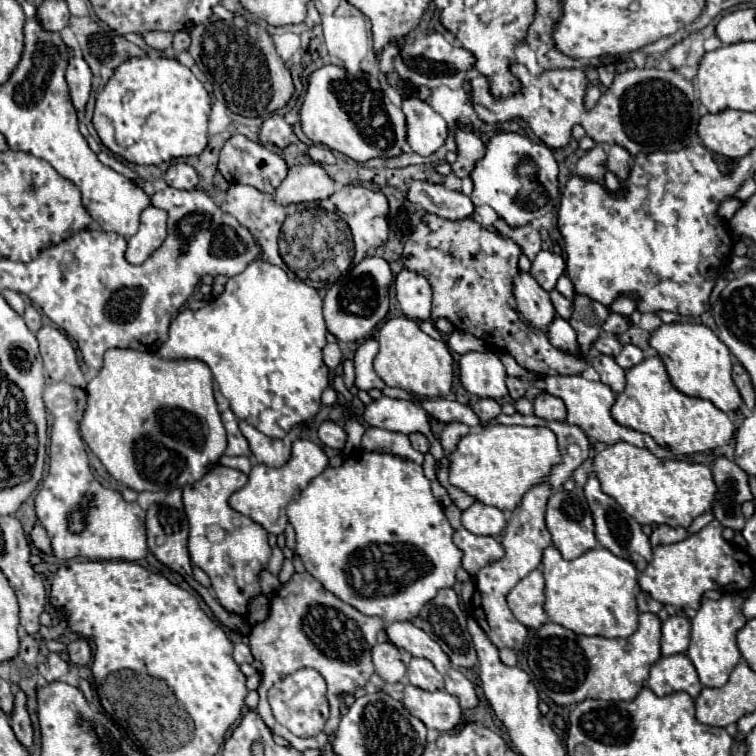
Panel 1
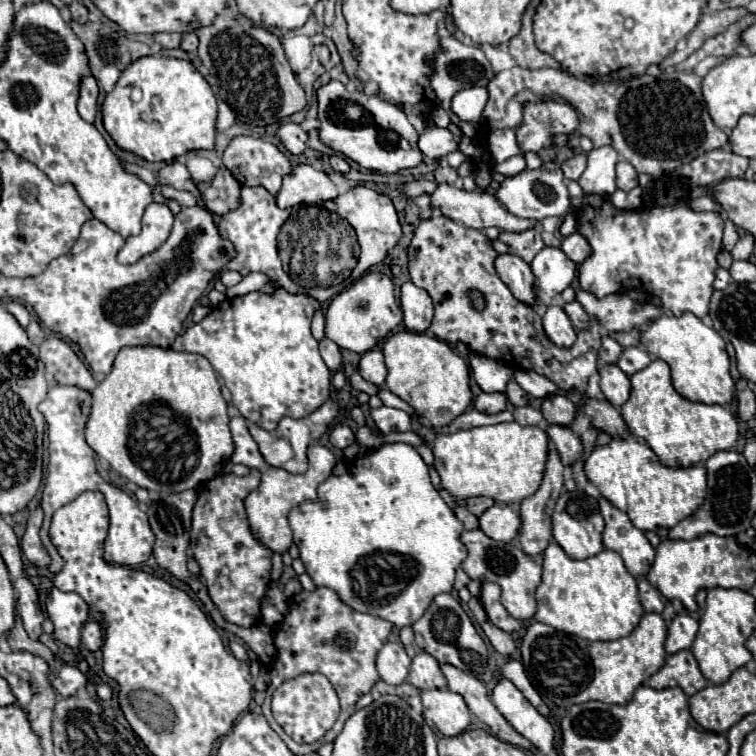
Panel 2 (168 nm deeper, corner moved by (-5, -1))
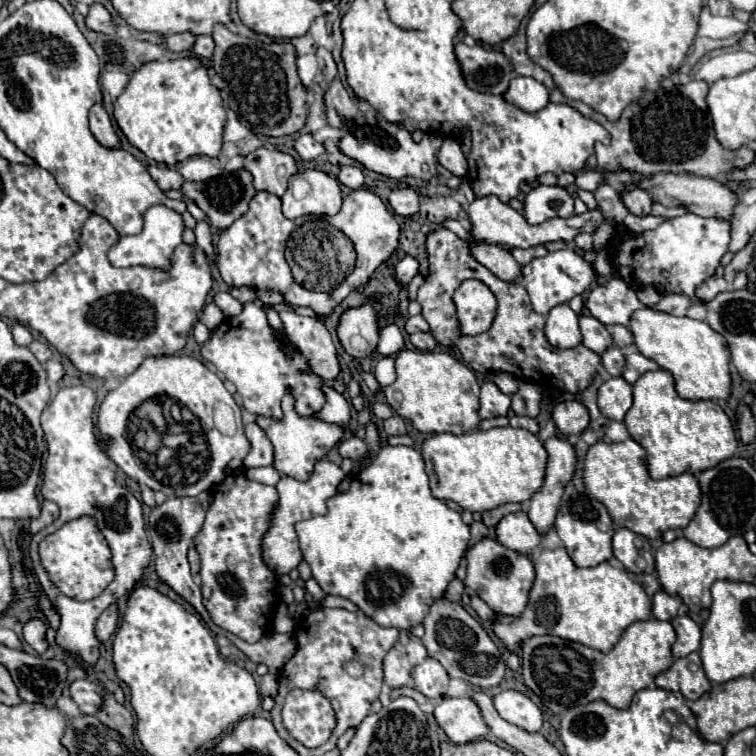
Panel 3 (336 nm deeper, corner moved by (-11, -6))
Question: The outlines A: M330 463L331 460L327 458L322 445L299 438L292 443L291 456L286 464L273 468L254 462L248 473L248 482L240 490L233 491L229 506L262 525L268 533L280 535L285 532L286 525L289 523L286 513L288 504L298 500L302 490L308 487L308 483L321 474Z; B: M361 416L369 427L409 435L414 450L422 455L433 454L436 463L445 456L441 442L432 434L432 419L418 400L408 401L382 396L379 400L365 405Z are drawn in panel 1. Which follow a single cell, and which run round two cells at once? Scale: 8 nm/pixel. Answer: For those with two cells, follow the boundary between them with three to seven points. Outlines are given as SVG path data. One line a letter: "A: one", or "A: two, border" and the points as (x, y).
A: one
B: two, border (409, 435), (414, 432), (421, 433), (427, 439), (429, 452)

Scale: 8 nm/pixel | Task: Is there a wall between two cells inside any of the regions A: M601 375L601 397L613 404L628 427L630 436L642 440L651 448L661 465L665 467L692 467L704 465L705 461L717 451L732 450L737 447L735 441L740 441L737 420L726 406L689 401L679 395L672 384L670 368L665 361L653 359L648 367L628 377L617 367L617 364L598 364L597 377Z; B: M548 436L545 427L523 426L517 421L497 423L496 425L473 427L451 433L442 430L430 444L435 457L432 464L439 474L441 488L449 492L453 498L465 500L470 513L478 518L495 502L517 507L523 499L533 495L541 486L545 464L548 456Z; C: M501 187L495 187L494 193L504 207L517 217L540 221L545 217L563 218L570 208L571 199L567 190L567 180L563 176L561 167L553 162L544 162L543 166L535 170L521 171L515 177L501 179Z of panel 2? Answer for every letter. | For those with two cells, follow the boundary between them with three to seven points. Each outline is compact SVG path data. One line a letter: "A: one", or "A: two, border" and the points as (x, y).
A: two, border (630, 378), (628, 399), (620, 409)
B: two, border (465, 500), (472, 496), (484, 495), (489, 496), (495, 501)
C: one

